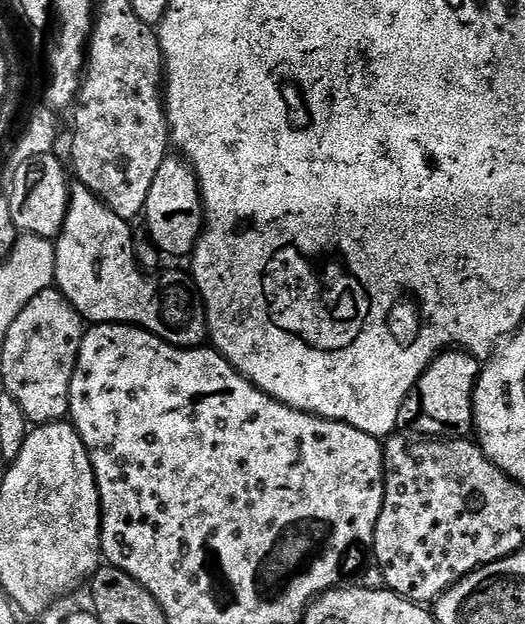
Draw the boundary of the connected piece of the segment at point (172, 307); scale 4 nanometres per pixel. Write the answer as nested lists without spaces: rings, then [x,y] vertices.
[[[71,182],[67,216],[64,217],[62,231],[54,243],[54,282],[57,290],[81,313],[87,324],[124,323],[143,327],[145,331],[151,331],[156,337],[177,347],[203,346],[208,339],[206,306],[201,295],[195,290],[193,278],[182,271],[163,270],[159,275],[143,271],[134,255],[136,237],[130,232],[130,227],[131,224],[127,220],[116,217],[116,213],[105,207],[83,183]]]

